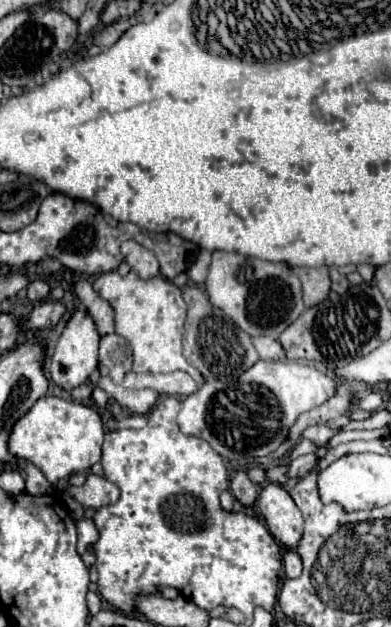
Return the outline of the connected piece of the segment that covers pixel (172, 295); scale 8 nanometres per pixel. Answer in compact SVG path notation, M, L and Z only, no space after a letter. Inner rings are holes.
M114 270L100 274L92 286L98 292L98 296L110 302L110 306L114 308L116 334L126 338L132 346L132 372L170 374L182 370L188 372L198 384L202 384L202 374L196 368L192 368L182 356L186 304L176 284L170 284L170 280L164 276L142 280L134 270L130 270L126 276L120 276Z

